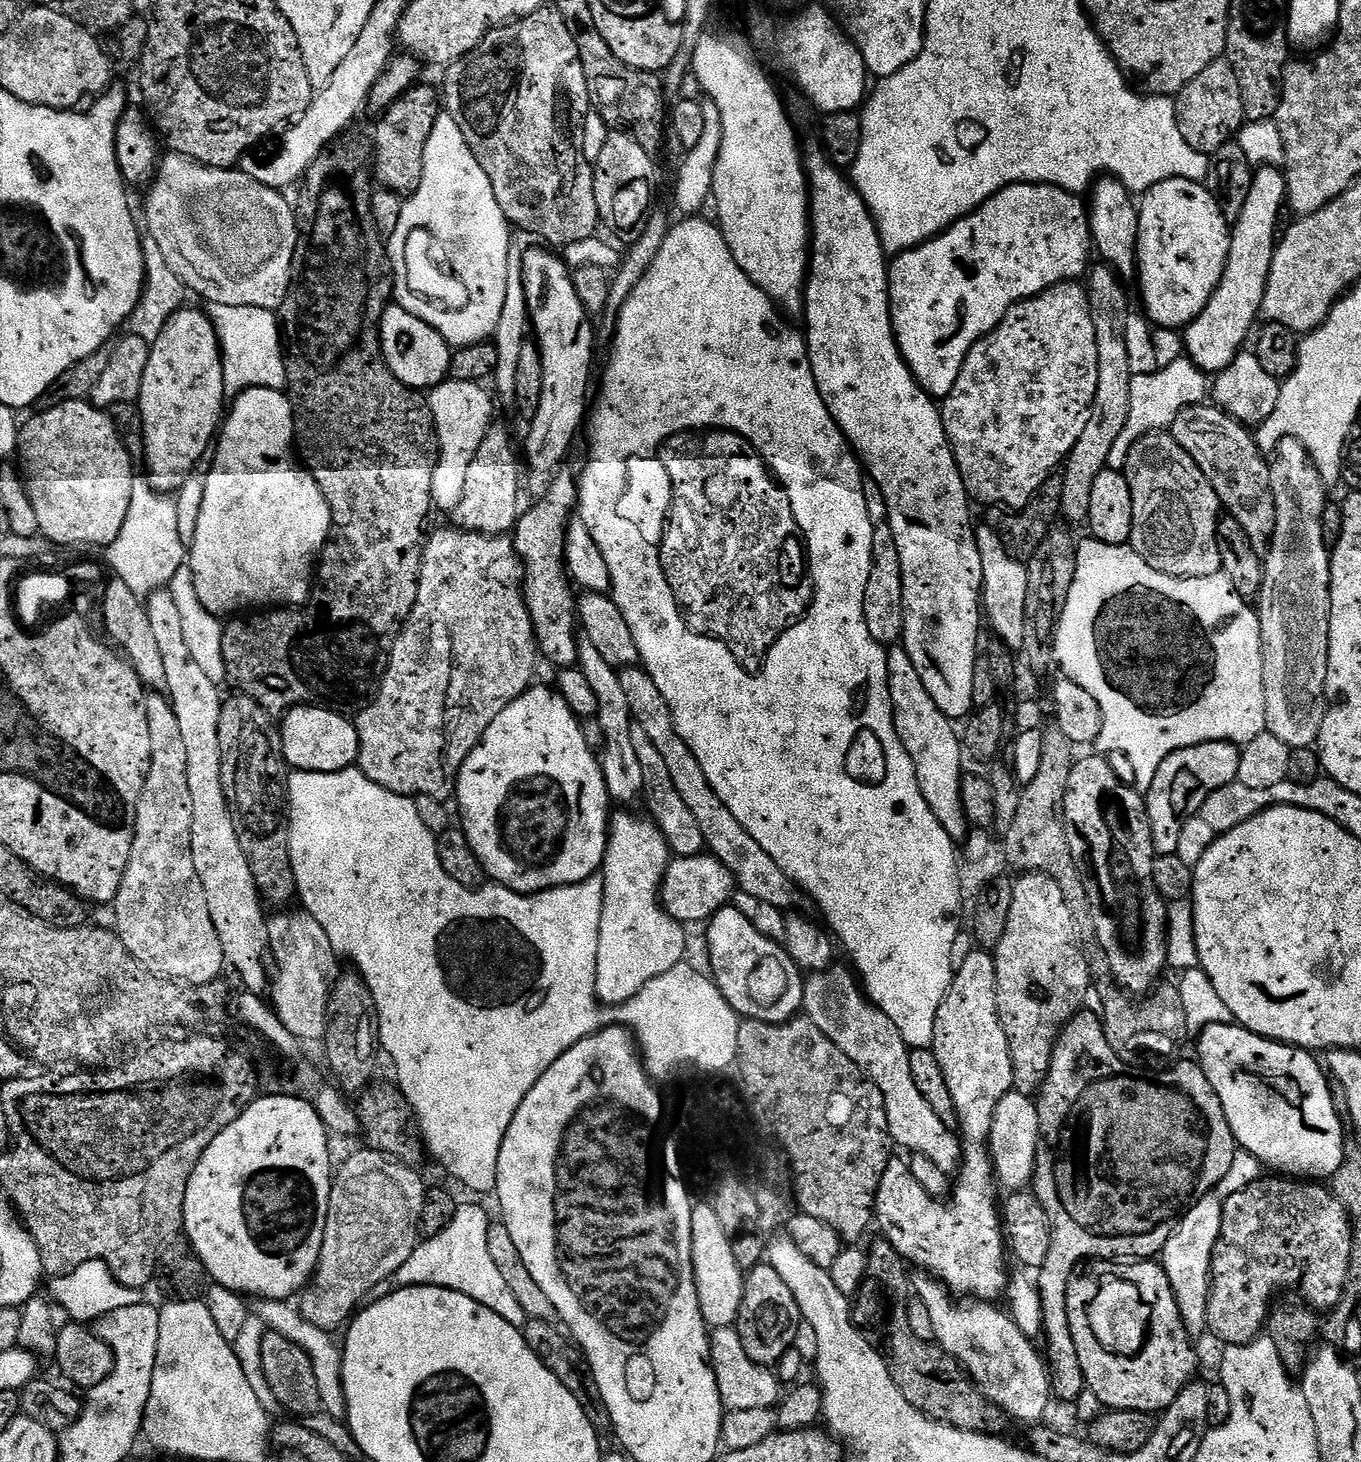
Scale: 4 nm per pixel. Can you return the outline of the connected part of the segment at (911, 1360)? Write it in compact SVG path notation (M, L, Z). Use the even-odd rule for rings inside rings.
M877 1238L866 1255L868 1270L851 1305L852 1321L886 1362L890 1378L894 1378L894 1386L902 1390L902 1398L906 1398L906 1402L919 1412L952 1428L985 1434L1003 1433L1006 1422L1004 1411L983 1396L963 1365L937 1343L918 1338L918 1334L910 1330L910 1268L904 1257L883 1238Z

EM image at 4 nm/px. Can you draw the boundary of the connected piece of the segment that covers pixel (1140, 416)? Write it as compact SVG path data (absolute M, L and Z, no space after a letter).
M1187 358L1172 360L1169 364L1167 361L1157 372L1133 376L1130 382L1130 418L1126 418L1122 434L1118 434L1113 448L1110 449L1108 468L1123 470L1130 450L1142 437L1150 436L1154 432L1167 433L1178 414L1182 414L1182 410L1205 403L1209 396L1209 377L1194 361Z

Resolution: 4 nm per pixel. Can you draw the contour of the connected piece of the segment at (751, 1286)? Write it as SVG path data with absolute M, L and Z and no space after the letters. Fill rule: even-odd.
M763 1262L745 1275L744 1301L734 1327L754 1363L761 1366L777 1364L782 1354L793 1347L801 1321L800 1307L794 1302L794 1294L790 1294L790 1286L782 1282L772 1264Z

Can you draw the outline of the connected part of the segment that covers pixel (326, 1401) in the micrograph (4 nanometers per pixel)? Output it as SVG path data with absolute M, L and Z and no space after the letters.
M257 1299L252 1306L253 1315L256 1315L271 1330L282 1337L290 1339L296 1345L301 1345L311 1359L314 1367L314 1376L317 1379L321 1407L327 1414L343 1421L347 1417L348 1407L346 1406L344 1378L342 1376L342 1364L344 1362L343 1351L339 1343L334 1342L333 1336L327 1329L315 1326L307 1322L301 1315L299 1309L289 1301L283 1300L262 1300Z

